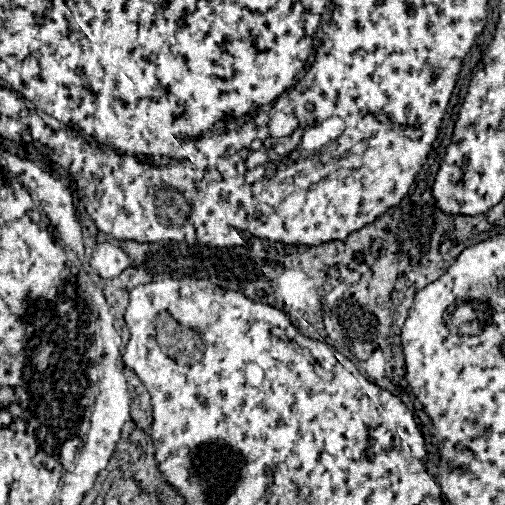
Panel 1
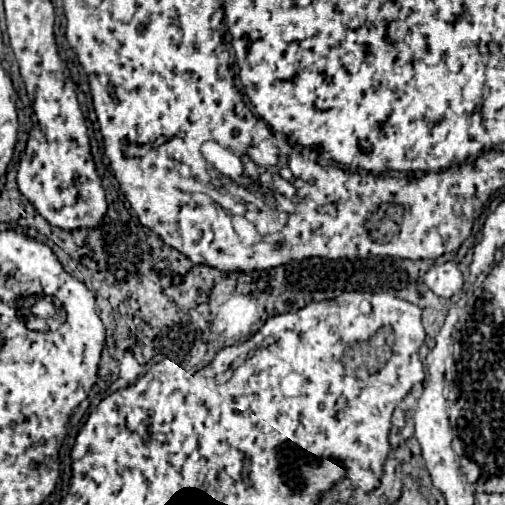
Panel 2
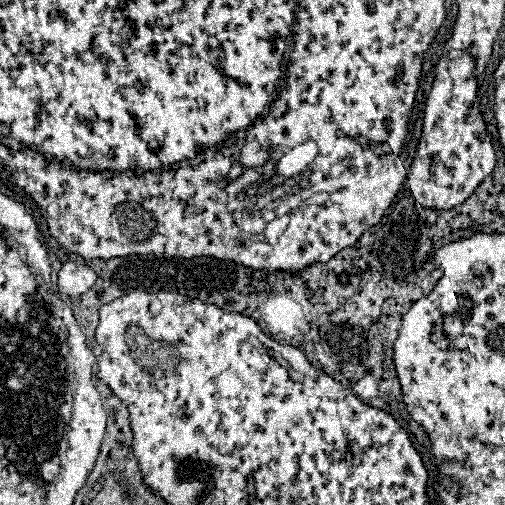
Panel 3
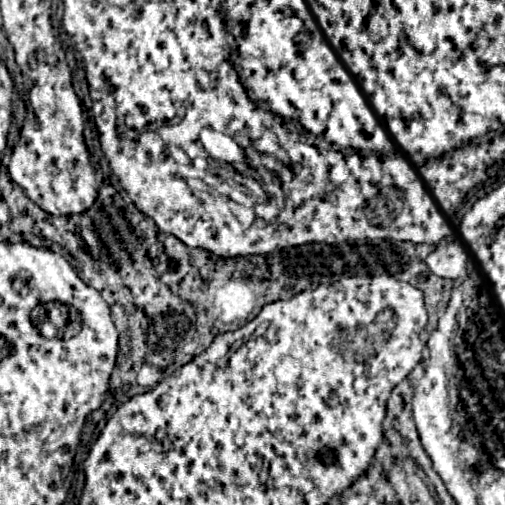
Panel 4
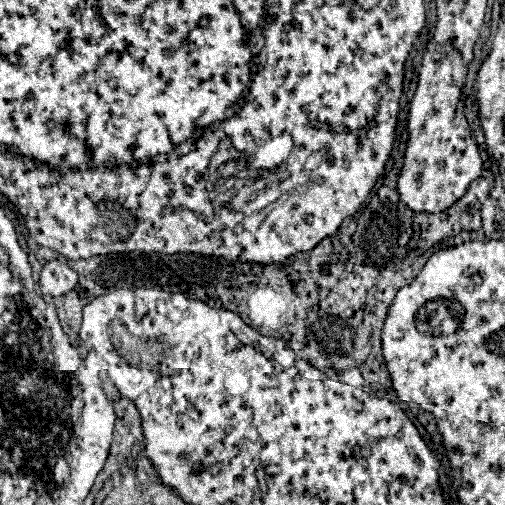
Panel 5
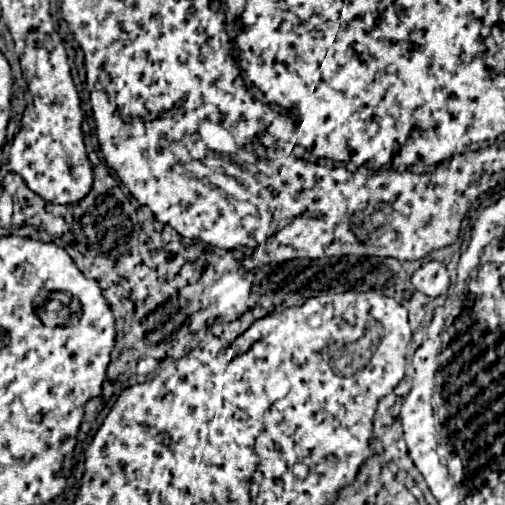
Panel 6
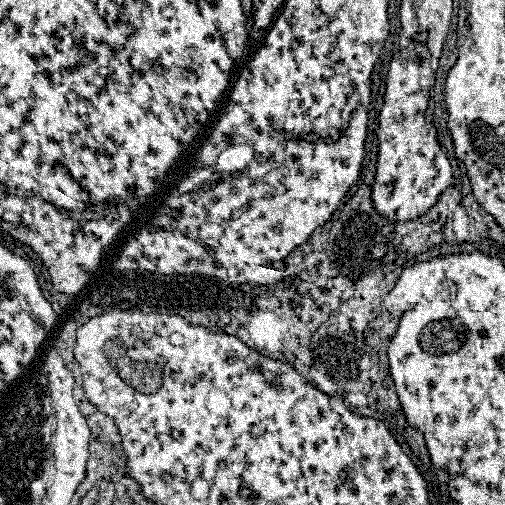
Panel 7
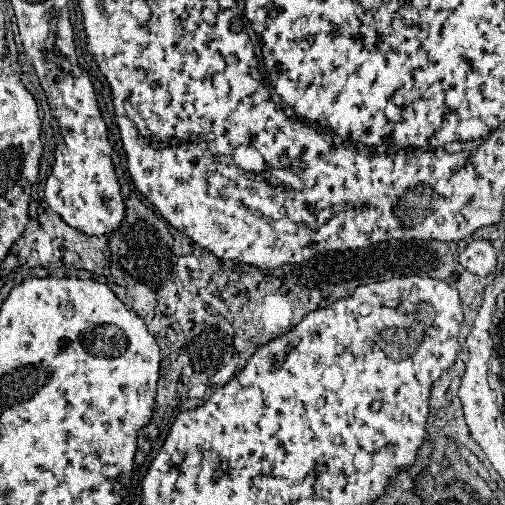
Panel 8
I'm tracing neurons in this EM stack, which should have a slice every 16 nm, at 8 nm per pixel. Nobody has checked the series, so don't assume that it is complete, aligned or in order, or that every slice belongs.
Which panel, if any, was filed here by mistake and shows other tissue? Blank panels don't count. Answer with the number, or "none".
none

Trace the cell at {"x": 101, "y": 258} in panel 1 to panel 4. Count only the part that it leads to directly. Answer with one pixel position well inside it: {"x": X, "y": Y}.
{"x": 447, "y": 262}

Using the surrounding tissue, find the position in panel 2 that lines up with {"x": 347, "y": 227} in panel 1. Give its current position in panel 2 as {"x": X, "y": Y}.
{"x": 190, "y": 251}

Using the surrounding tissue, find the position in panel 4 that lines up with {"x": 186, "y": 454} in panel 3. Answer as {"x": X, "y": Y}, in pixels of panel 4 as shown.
{"x": 329, "y": 442}

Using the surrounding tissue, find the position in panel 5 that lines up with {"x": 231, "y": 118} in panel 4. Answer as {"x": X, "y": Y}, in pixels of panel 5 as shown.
{"x": 262, "y": 125}

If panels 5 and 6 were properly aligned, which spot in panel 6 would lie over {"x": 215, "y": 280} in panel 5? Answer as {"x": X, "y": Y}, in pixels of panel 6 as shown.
{"x": 273, "y": 287}

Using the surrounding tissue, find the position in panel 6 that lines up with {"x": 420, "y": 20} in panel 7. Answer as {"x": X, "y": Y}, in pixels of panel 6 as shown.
{"x": 31, "y": 4}

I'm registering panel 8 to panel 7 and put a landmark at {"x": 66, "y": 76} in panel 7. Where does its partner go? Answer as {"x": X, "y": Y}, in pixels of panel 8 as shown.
{"x": 423, "y": 32}

